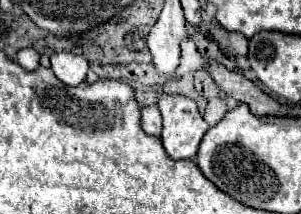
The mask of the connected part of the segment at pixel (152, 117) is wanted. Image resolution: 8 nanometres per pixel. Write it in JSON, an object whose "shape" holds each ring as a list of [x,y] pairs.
{"shape":[[[157,105],[141,109],[141,127],[149,135],[155,135],[155,137],[161,135],[161,115],[157,111]]]}

